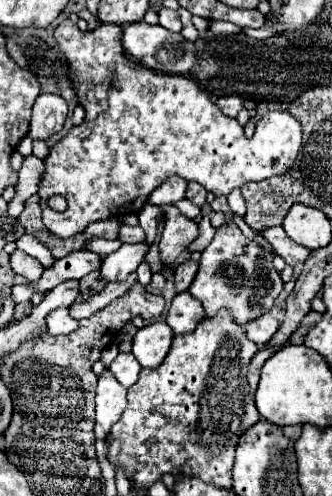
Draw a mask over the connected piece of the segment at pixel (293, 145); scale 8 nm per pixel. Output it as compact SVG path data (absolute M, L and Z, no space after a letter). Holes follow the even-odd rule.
M63 19L59 23L59 27L55 29L55 41L59 43L59 49L63 51L67 63L69 63L69 71L71 71L71 83L73 83L73 89L79 97L79 103L83 105L85 109L85 121L79 125L79 127L73 127L57 145L53 145L49 149L49 155L43 159L43 165L45 165L45 171L39 179L39 195L41 195L41 207L43 207L43 225L59 239L67 239L67 237L73 237L77 233L83 233L85 227L93 221L103 221L103 219L111 219L111 217L123 217L127 213L139 213L143 209L143 205L147 203L149 199L149 193L153 189L157 189L165 179L169 179L171 175L179 175L187 181L197 181L201 183L207 191L215 193L215 195L229 195L235 187L241 187L249 181L263 181L267 177L273 177L273 175L283 175L287 173L295 159L297 159L297 153L301 149L301 125L299 121L285 113L285 111L271 111L267 115L263 115L259 121L257 121L257 129L255 129L255 135L253 139L247 139L243 129L237 129L237 119L233 117L225 117L221 115L221 109L209 99L209 95L195 83L195 79L191 77L185 77L185 75L161 75L161 73L153 73L151 69L145 69L143 65L137 65L135 61L129 61L127 59L127 53L125 49L121 47L121 33L123 33L123 27L121 25L105 25L101 23L97 29L91 29L91 31L81 31L71 19ZM49 195L63 195L67 199L67 209L57 213L53 211L49 205L47 205L47 197Z

